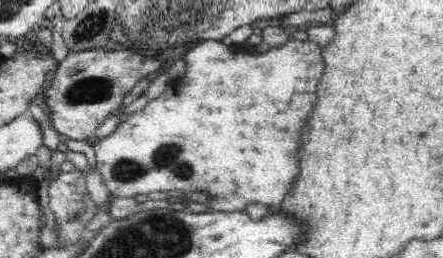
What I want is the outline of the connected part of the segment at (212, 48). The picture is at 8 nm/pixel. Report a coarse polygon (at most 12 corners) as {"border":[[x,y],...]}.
{"border":[[210,39],[94,144],[114,197],[276,210],[320,46]]}

